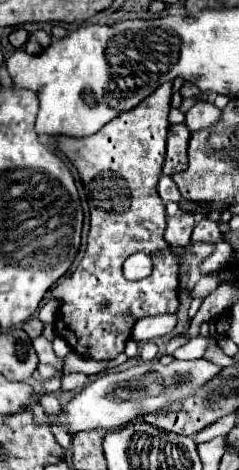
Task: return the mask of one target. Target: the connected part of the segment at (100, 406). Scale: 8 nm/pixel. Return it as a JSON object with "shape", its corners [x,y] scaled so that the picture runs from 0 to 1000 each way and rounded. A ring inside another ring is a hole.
{"shape":[[[665,764],[590,768],[565,781],[540,781],[523,789],[423,794],[414,806],[397,806],[389,815],[356,819],[331,836],[314,836],[305,849],[272,866],[255,866],[255,879],[238,887],[197,883],[172,857],[146,857],[130,879],[138,879],[146,904],[255,904],[289,926],[381,917],[381,913],[473,913],[565,891],[590,879],[682,870],[699,857],[782,845],[791,832],[883,811],[916,794],[916,785],[925,781],[858,764],[715,768],[707,777],[682,777]]]}

